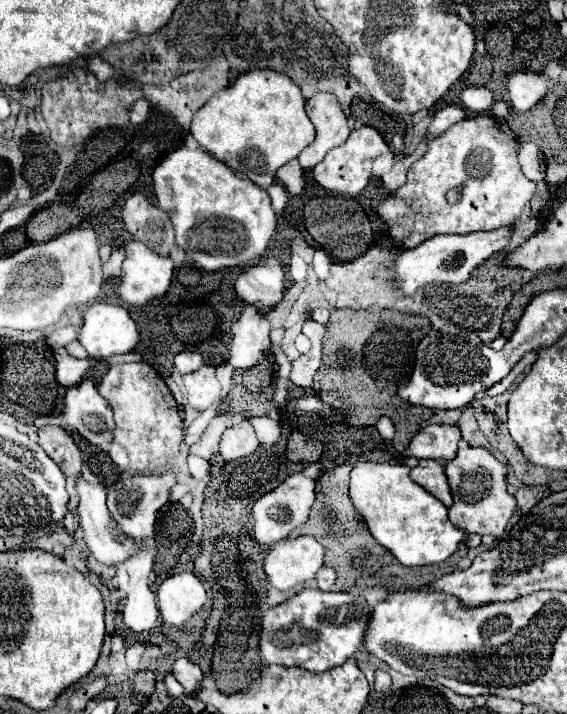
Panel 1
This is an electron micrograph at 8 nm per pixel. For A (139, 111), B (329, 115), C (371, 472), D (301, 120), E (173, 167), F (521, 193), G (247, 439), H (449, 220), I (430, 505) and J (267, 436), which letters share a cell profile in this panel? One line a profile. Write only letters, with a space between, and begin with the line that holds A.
A
B
C I
D
E
F H
G
J

